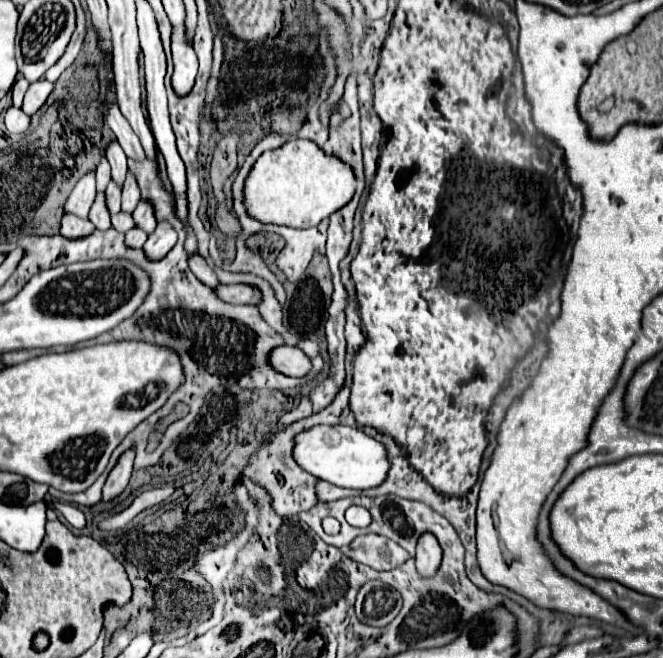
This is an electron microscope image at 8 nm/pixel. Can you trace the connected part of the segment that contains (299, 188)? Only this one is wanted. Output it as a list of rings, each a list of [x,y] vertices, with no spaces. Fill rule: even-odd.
[[[296,138],[286,142],[282,148],[264,152],[244,188],[246,208],[252,218],[266,224],[282,224],[290,228],[312,228],[324,218],[346,206],[356,192],[356,176],[350,164],[338,156],[326,154],[312,140]]]

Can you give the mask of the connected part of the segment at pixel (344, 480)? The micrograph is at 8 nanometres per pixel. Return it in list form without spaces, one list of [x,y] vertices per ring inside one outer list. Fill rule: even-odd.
[[[314,426],[296,436],[294,446],[296,462],[320,480],[332,482],[342,488],[368,490],[380,486],[390,472],[386,446],[358,428],[350,426]]]

